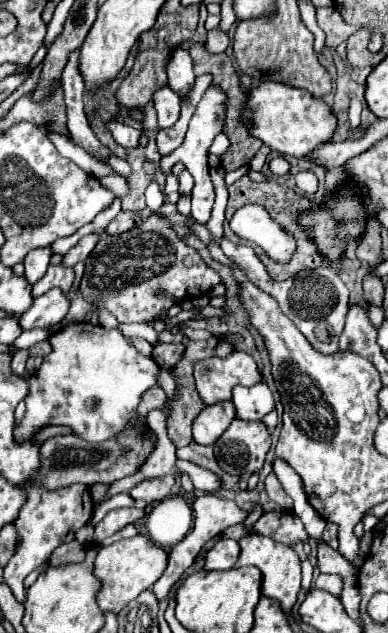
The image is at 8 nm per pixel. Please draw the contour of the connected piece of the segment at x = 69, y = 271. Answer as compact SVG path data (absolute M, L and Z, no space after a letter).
M50 265L46 275L32 287L32 295L38 297L42 293L46 293L52 287L60 287L64 293L70 293L74 283L74 269L72 267L64 267L64 265Z

